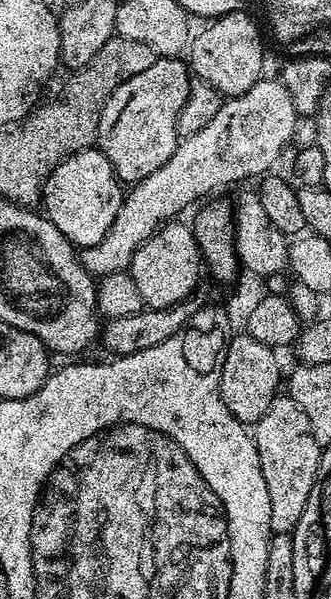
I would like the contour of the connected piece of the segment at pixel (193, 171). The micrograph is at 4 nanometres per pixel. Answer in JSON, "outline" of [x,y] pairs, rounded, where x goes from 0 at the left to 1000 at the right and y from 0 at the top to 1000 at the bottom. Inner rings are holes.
{"outline":[[[795,129],[749,149],[749,155],[686,164],[653,195],[640,195],[604,222],[550,232],[520,262],[508,262],[471,289],[435,295],[378,321],[363,356],[350,356],[350,369],[338,369],[338,382],[326,382],[314,402],[245,421],[260,454],[305,462],[384,451],[411,416],[423,416],[423,409],[435,409],[489,374],[547,361],[538,357],[571,339],[619,334],[647,322],[631,319],[656,312],[801,294],[825,280],[816,277],[849,262],[852,250],[885,235],[900,204],[906,194],[885,162],[837,130]]]}

